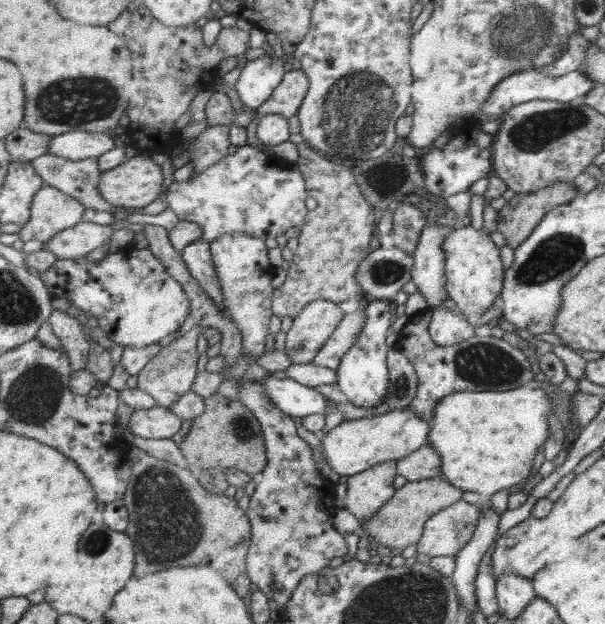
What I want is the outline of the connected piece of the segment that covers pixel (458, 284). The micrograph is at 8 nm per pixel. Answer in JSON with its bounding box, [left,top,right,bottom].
[444,226,504,314]

